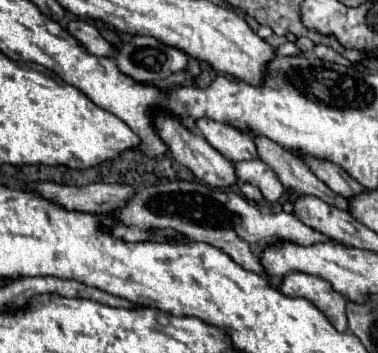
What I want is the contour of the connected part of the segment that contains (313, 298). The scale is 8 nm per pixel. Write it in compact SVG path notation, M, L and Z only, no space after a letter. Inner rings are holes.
M290 273L286 275L286 279L282 281L280 293L284 293L286 297L302 297L308 299L316 309L320 309L328 321L338 329L338 331L346 331L348 323L346 323L346 299L342 295L338 295L330 283L326 283L324 279L318 279L316 275L306 275L306 273Z

